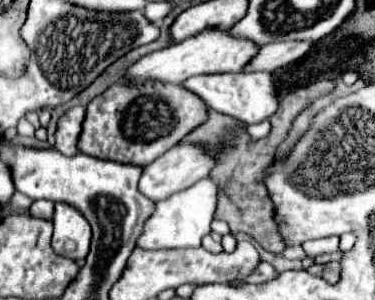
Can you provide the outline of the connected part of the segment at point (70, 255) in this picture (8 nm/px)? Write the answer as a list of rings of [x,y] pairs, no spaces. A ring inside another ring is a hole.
[[[57,203],[53,225],[55,225],[51,241],[53,251],[73,261],[85,259],[91,241],[91,227],[87,219],[75,207],[67,203]]]

